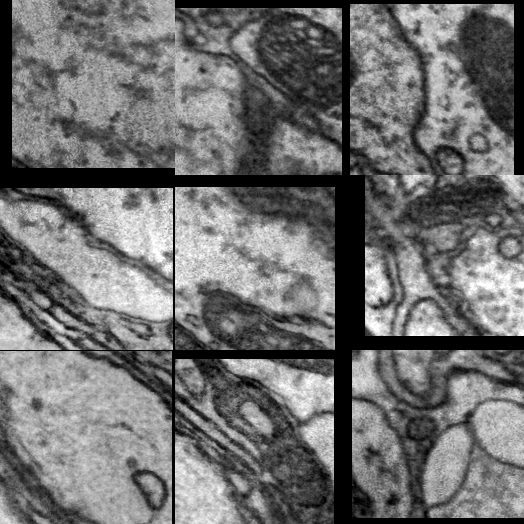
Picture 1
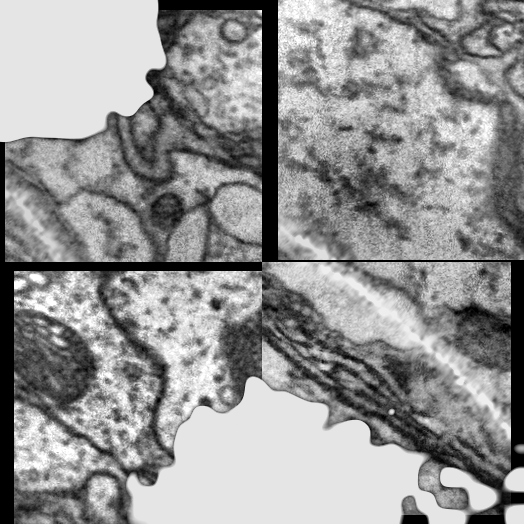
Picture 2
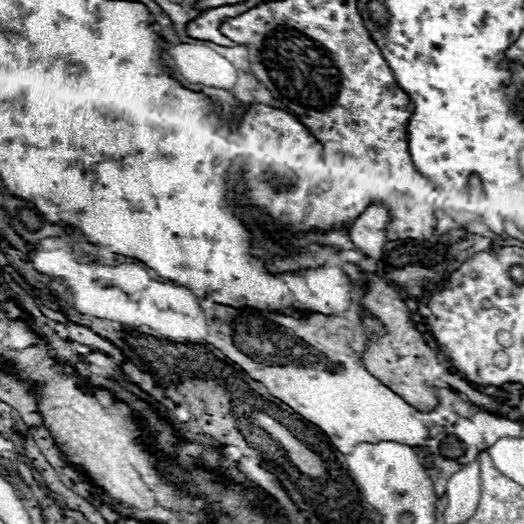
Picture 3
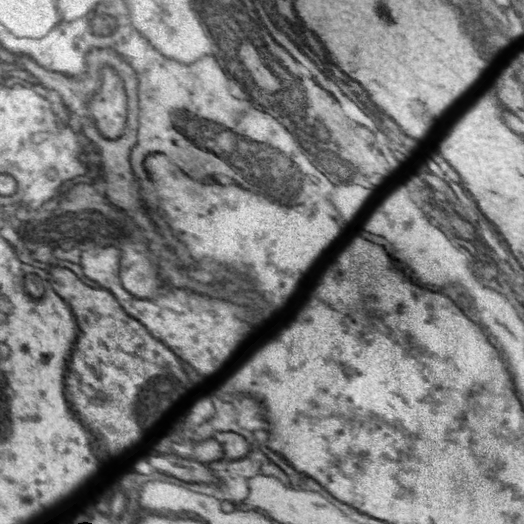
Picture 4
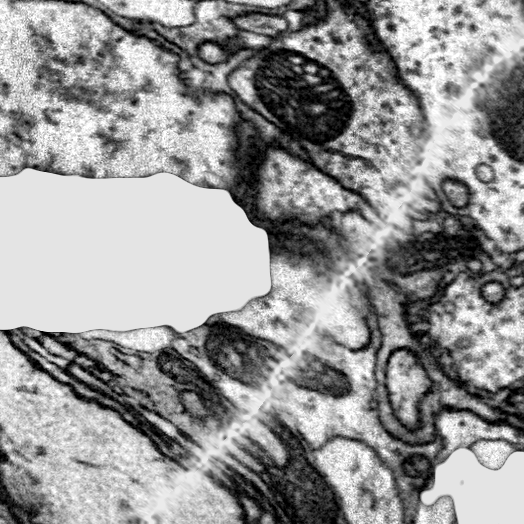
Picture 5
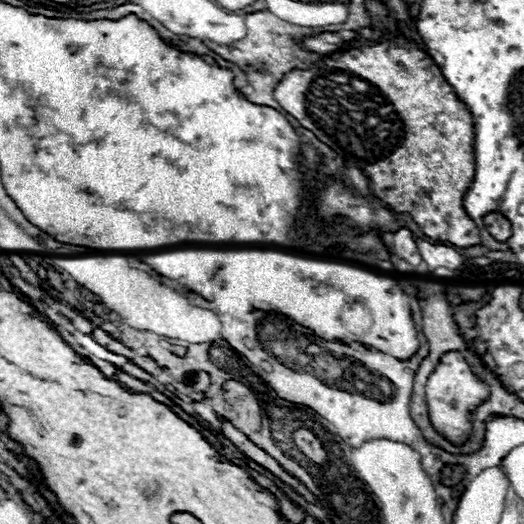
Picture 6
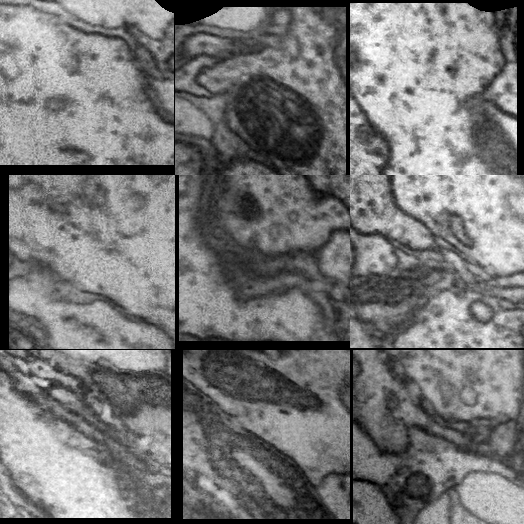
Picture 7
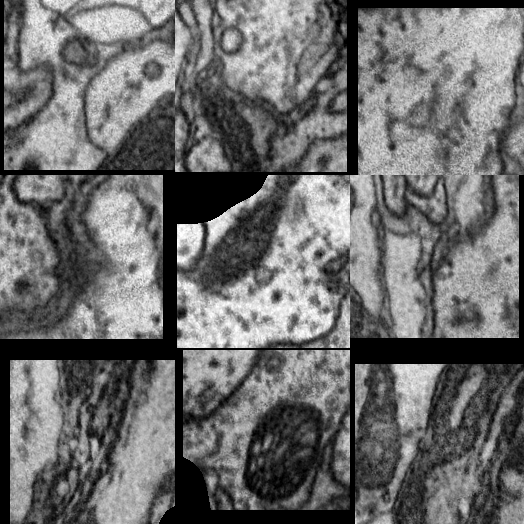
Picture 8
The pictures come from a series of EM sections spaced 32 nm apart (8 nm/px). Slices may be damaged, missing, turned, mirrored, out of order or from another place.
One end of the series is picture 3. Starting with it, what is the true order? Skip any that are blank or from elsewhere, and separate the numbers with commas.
3, 7, 8, 2, 4, 5, 1, 6

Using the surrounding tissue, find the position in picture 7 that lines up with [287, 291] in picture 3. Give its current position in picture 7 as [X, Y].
[254, 321]

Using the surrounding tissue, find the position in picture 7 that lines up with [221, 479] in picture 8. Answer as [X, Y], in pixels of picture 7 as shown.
[272, 53]

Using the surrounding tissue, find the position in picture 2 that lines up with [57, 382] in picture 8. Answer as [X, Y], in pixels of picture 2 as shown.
[396, 345]

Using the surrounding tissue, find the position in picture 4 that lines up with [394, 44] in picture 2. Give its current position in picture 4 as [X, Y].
[318, 458]

